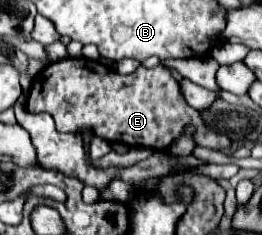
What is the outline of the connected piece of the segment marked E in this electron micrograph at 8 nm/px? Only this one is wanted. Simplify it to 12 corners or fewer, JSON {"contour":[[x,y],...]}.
{"contour":[[64,58],[42,68],[30,112],[58,132],[166,150],[186,126],[228,150],[166,68],[122,76]]}

